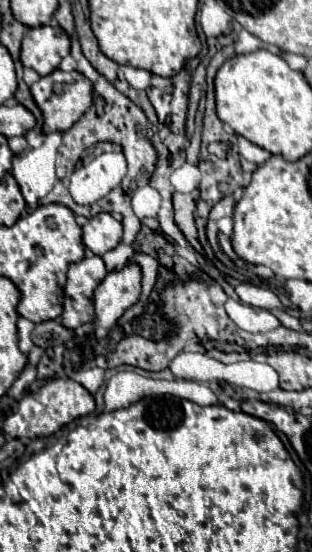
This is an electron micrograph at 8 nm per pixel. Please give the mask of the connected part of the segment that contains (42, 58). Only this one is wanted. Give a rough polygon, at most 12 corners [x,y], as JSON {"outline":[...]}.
{"outline":[[61,26],[23,38],[21,62],[41,76],[59,66],[71,40]]}

